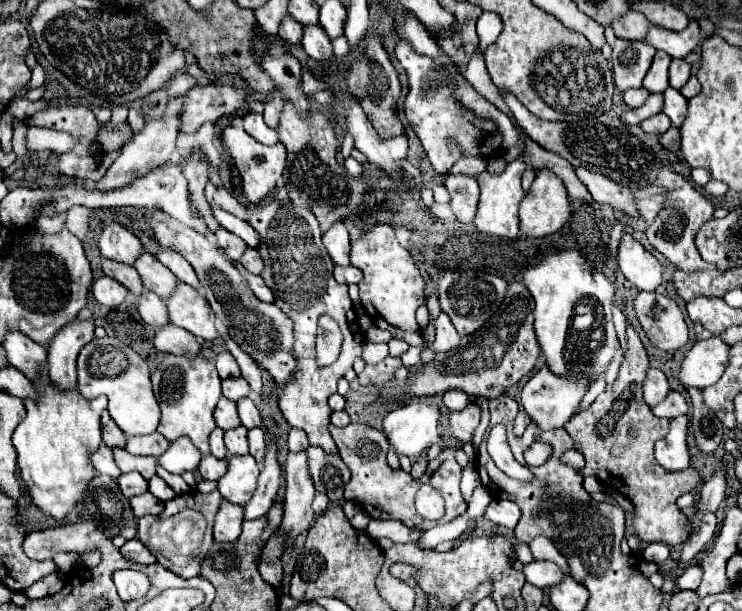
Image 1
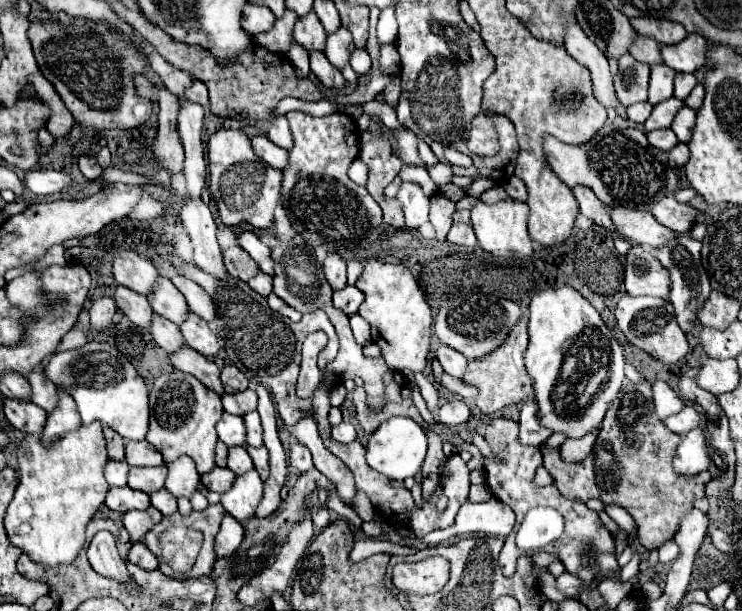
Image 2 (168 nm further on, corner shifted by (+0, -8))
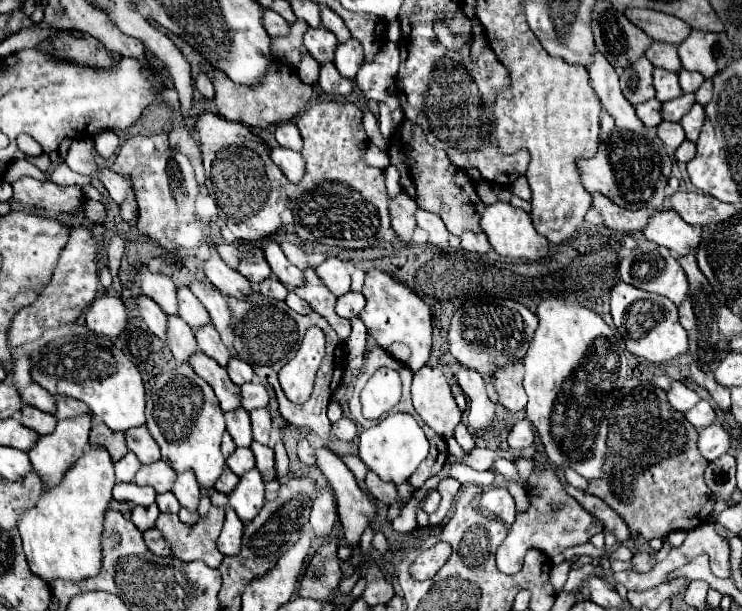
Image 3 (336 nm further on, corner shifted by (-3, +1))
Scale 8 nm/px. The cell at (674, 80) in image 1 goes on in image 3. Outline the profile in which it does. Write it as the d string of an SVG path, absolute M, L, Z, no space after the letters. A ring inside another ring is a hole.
M681 69L679 73L679 83L681 83L681 89L685 93L695 93L699 89L699 85L705 81L705 77L697 71L687 71L687 69Z

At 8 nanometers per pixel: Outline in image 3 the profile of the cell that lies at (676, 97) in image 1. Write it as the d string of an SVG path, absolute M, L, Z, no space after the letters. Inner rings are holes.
M695 103L695 105L691 107L691 111L681 119L681 125L683 125L685 135L687 135L689 141L697 141L699 131L701 131L701 127L703 127L703 121L705 121L705 109L703 109L703 105Z

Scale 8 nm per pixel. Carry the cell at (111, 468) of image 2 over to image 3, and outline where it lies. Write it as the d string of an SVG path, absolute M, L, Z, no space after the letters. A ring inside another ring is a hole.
M127 453L123 459L115 461L113 467L115 467L117 481L127 481L127 483L129 483L129 481L133 481L133 477L135 477L137 469L141 467L141 463L139 463L139 459L135 457L135 453Z

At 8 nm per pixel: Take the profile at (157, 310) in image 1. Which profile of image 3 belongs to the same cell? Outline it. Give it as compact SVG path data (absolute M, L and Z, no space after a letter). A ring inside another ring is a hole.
M169 315L167 319L167 345L177 363L185 363L189 355L197 351L197 341L191 327L177 315Z

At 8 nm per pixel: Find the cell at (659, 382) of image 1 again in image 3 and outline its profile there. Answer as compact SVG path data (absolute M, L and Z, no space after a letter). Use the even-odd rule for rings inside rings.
M671 381L671 387L667 389L667 401L675 411L683 413L689 411L699 401L699 395L685 387L681 381Z

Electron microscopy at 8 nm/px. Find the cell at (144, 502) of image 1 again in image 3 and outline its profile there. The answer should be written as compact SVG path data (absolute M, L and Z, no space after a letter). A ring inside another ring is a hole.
M153 503L153 505L149 505L149 507L133 507L133 517L131 517L131 521L135 523L135 527L139 529L139 531L147 531L147 529L151 529L153 525L155 525L155 521L157 521L157 517L159 517L159 509L157 509L157 505Z

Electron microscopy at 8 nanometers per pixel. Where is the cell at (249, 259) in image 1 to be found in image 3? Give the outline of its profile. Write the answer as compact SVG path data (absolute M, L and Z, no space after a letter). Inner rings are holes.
M273 275L267 277L267 279L259 285L259 291L261 291L263 295L269 295L269 297L273 297L273 299L281 299L281 301L285 301L285 297L287 297L287 289L285 289L285 285L281 285L281 281L277 281Z

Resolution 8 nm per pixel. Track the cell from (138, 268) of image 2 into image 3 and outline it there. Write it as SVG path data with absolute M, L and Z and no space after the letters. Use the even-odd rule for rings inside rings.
M147 265L139 267L137 277L141 281L141 291L157 301L157 305L167 313L167 315L177 315L177 297L175 297L175 283L171 277L163 273L153 273L149 271Z

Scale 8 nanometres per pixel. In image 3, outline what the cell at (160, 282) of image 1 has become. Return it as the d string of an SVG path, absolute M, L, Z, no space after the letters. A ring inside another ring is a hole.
M177 287L177 301L179 301L179 317L191 325L191 329L207 325L211 319L201 305L201 301L189 291L189 287Z

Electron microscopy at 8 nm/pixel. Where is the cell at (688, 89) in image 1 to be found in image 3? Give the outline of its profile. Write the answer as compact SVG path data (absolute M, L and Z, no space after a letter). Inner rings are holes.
M705 79L703 85L695 91L695 99L697 99L697 103L707 105L709 99L711 99L711 91L713 91L713 83L711 83L711 79Z

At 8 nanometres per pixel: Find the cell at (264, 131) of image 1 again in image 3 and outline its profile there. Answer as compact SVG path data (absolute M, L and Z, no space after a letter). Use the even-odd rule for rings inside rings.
M281 145L271 147L269 153L271 153L273 163L281 167L281 171L285 173L285 177L287 177L291 183L297 183L297 181L303 177L303 173L305 173L305 163L303 163L301 153L293 151L293 149L283 149Z

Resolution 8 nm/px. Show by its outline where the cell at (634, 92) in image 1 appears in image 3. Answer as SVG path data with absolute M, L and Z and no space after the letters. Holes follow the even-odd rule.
M649 99L641 105L635 107L637 117L647 125L647 127L657 127L663 119L661 119L661 103L657 99Z

